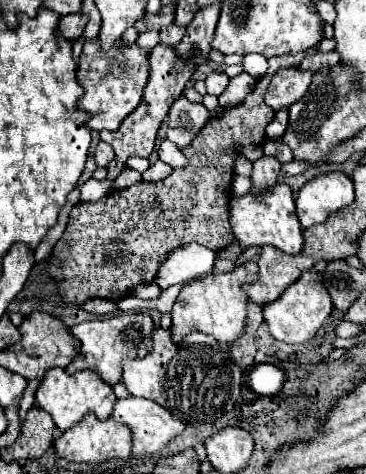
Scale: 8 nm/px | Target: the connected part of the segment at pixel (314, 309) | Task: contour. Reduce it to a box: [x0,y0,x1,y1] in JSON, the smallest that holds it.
[264,272,332,344]

